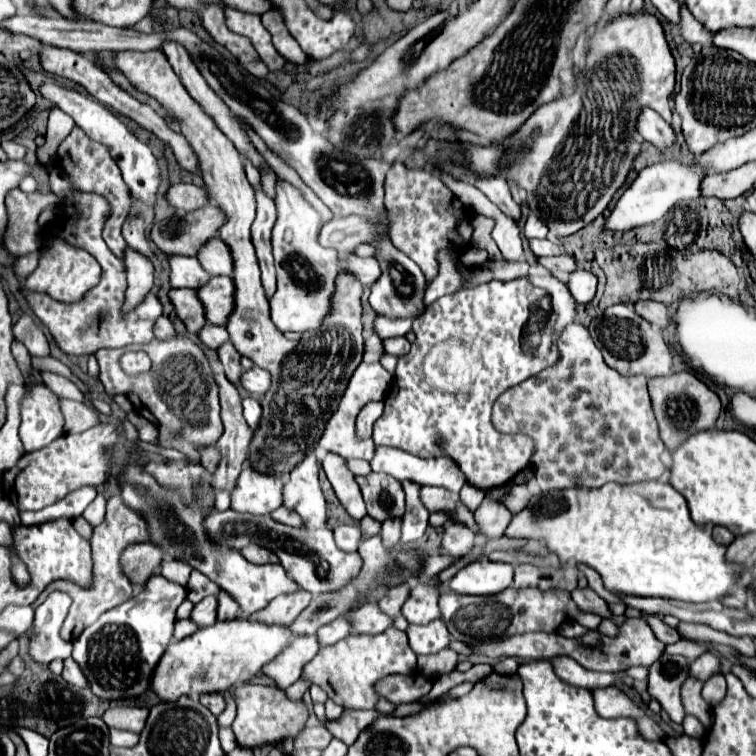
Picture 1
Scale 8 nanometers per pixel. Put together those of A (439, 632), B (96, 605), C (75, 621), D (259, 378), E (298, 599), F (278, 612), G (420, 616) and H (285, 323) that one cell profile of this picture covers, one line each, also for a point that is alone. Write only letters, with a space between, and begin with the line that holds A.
A
B C
D
E F
G
H

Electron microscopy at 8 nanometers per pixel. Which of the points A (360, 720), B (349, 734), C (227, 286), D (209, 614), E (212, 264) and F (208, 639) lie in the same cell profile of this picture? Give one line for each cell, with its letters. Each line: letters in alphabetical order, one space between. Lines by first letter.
A B
C
D
E
F

